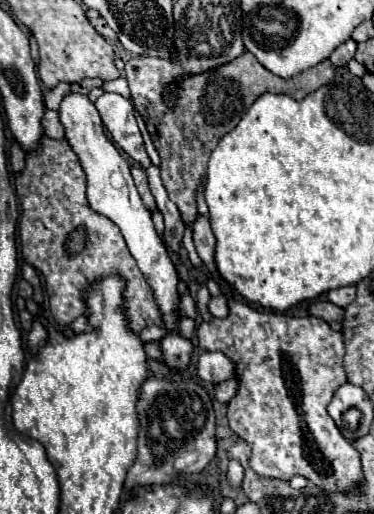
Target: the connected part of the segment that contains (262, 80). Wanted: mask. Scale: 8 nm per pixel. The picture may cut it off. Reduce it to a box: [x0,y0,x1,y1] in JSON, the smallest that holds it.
[125,51,337,223]

